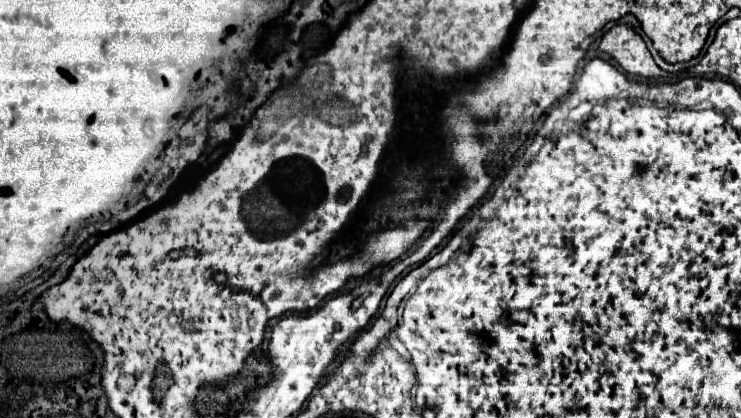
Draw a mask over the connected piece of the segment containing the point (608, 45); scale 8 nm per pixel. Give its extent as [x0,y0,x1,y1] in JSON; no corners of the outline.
[593,24,667,79]

